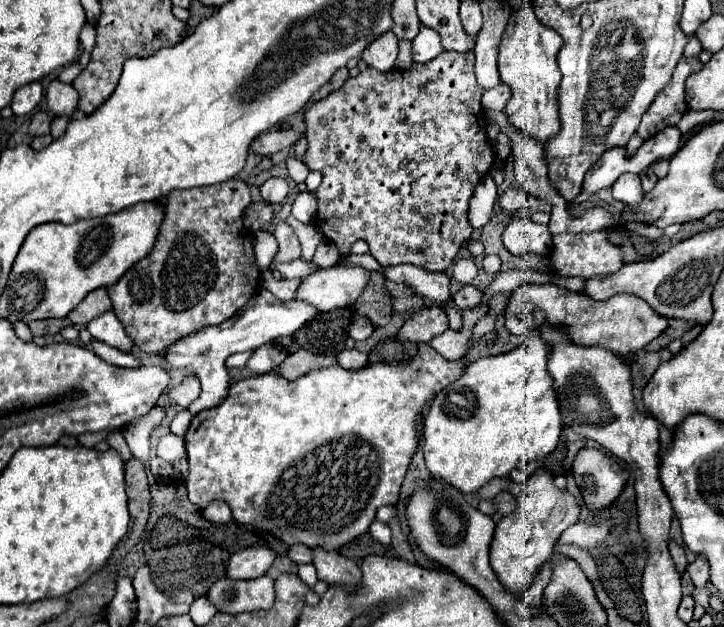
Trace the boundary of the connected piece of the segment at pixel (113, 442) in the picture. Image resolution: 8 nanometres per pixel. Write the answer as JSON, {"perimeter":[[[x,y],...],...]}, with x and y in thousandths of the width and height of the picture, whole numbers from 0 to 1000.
{"perimeter":[[[157,686],[157,689],[152,689],[152,692],[146,695],[146,705],[152,708],[152,715],[157,715],[157,718],[169,721],[169,727],[171,727],[171,737],[182,730],[182,727],[180,727],[180,718],[177,718],[177,708],[174,708],[174,702],[171,702],[171,695],[169,695],[169,689],[166,689],[166,686]]]}

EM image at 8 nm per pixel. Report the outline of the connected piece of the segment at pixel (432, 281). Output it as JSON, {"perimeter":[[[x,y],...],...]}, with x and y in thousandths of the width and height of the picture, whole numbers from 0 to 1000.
{"perimeter":[[[547,424],[530,431],[533,447],[552,450],[564,456],[575,472],[599,478],[608,485],[608,491],[616,498],[622,523],[635,526],[638,523],[638,501],[622,488],[624,485],[624,466],[622,466],[622,440],[616,434],[591,434],[580,424]]]}

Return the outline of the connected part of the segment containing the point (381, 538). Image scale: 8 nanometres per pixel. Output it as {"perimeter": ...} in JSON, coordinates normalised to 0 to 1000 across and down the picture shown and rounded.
{"perimeter":[[[517,829],[517,836],[511,839],[511,852],[514,852],[514,858],[522,861],[525,868],[530,868],[530,871],[539,868],[539,842],[536,842],[536,836],[528,836],[528,833]]]}

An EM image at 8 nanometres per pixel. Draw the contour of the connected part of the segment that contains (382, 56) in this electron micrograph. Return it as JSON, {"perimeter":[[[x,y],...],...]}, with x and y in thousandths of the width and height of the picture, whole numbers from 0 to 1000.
{"perimeter":[[[533,51],[533,57],[525,57],[525,64],[519,64],[519,70],[514,70],[514,77],[503,80],[500,96],[517,112],[536,115],[544,108],[547,86],[550,86],[550,64],[547,64],[544,51]]]}

